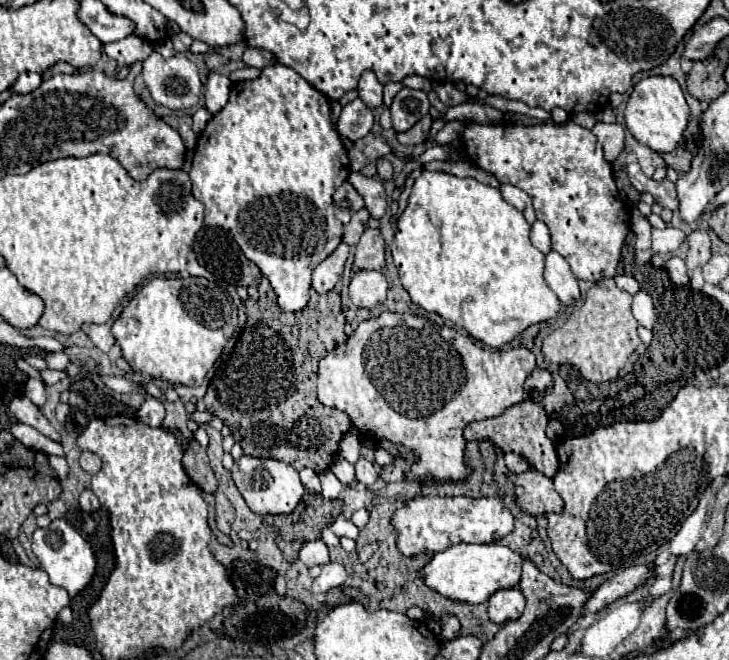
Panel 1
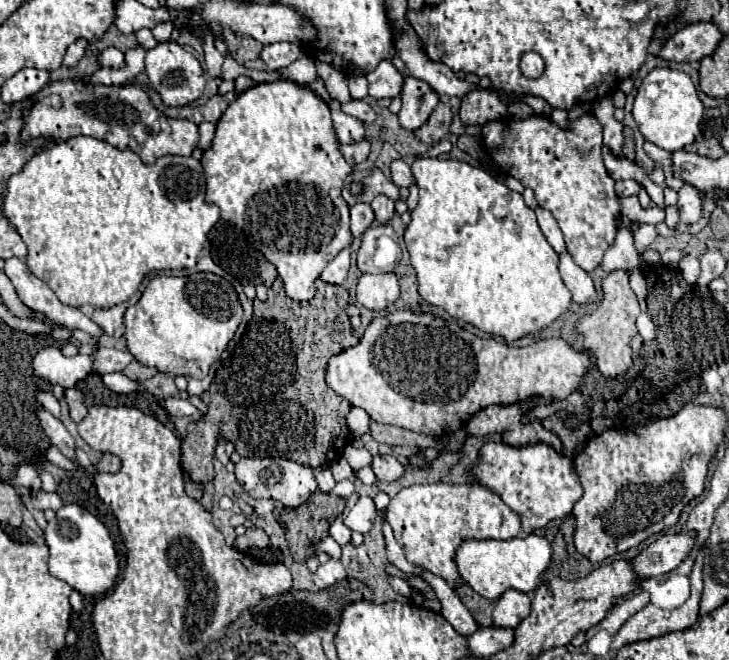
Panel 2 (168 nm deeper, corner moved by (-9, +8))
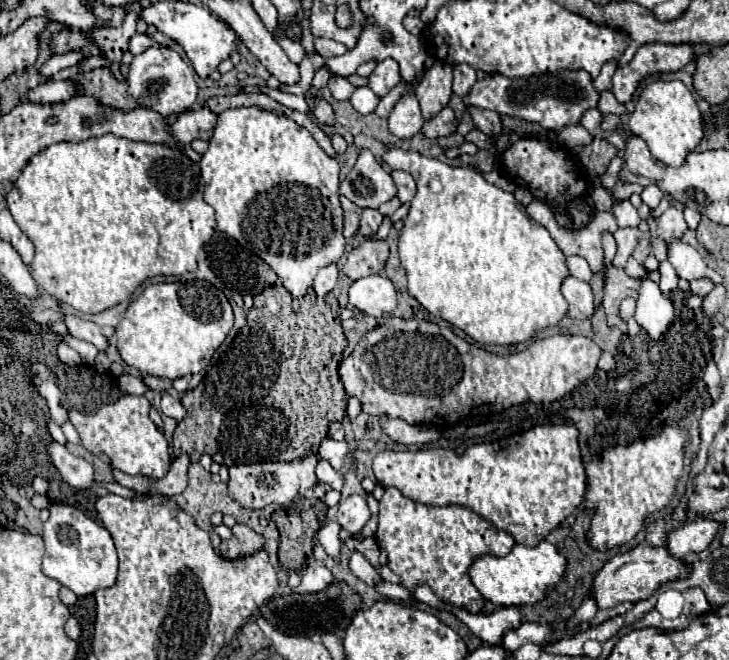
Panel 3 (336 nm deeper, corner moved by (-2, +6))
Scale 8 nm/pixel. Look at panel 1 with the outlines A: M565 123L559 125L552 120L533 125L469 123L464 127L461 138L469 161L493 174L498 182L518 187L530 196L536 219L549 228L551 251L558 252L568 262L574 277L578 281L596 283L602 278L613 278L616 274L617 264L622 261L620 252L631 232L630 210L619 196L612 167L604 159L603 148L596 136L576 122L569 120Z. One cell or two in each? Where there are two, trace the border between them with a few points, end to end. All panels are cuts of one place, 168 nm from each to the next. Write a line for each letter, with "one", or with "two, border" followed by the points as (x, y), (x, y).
A: one

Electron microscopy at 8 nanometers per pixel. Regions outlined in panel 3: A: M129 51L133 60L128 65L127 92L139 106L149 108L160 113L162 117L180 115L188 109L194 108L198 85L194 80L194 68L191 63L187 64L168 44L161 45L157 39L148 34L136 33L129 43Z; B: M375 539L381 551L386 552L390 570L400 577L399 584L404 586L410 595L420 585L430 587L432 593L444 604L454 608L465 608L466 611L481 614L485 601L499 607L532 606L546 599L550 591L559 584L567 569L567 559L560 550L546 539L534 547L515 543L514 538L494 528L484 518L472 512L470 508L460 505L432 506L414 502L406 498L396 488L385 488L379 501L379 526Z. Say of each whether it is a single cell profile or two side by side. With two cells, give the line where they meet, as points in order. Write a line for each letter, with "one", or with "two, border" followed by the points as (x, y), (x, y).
A: two, border (161, 46), (149, 46), (133, 56)
B: two, border (515, 543), (505, 555), (484, 554), (469, 566), (469, 578), (485, 600)

